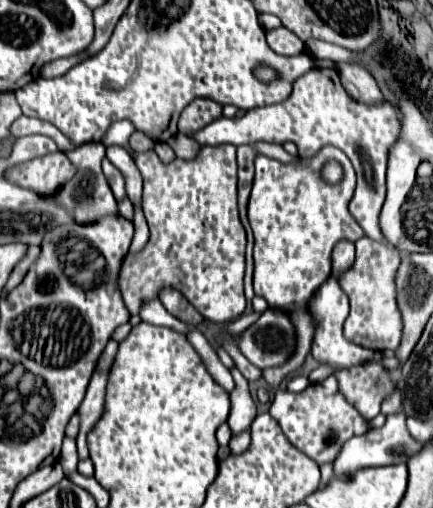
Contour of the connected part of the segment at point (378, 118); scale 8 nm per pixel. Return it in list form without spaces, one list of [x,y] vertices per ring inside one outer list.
[[[312,69],[294,81],[292,95],[286,101],[250,109],[242,117],[216,119],[214,123],[194,133],[192,137],[200,145],[222,145],[222,143],[248,145],[256,141],[268,141],[268,143],[292,141],[296,143],[298,155],[302,159],[316,155],[326,145],[342,149],[352,161],[358,175],[358,185],[350,201],[350,213],[364,229],[366,237],[390,245],[380,231],[380,211],[386,197],[386,181],[384,181],[386,155],[390,145],[398,139],[398,133],[400,133],[398,113],[388,101],[376,107],[358,103],[344,91],[336,69]]]

